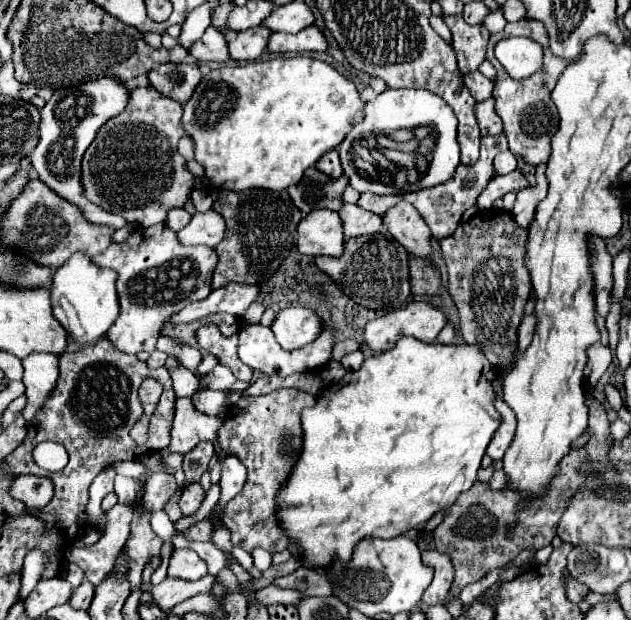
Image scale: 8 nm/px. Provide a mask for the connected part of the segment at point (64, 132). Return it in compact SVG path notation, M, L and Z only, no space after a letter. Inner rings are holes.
M102 76L98 80L90 80L90 82L84 82L80 86L56 90L52 94L52 98L46 102L46 106L40 110L40 114L42 114L42 118L40 118L40 142L30 156L32 166L34 166L34 170L38 172L38 176L44 184L48 184L62 198L80 206L80 210L86 214L86 218L94 224L108 224L108 226L116 226L116 228L122 228L122 226L128 224L124 218L118 218L116 214L106 214L104 210L98 210L98 206L86 202L86 198L82 194L82 184L80 184L82 154L86 152L90 142L96 138L96 132L100 130L100 126L106 124L110 118L122 114L128 100L130 100L130 90L126 88L126 84L122 80L118 80L114 76ZM58 140L74 140L74 158L72 160L70 160L70 144L62 144L62 148L66 152L64 156L58 156L58 158L52 156L52 146ZM58 160L66 162L66 164L70 162L70 166L64 168L62 176L52 172L56 166L62 166L62 164L54 164Z

